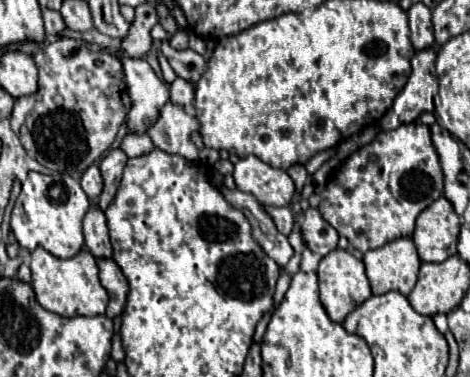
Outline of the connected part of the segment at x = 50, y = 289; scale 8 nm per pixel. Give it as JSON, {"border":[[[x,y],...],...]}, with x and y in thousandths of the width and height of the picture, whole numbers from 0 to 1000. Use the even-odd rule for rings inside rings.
{"border":[[[79,658],[66,668],[66,759],[79,780],[83,806],[104,822],[117,828],[126,838],[206,838],[206,833],[223,833],[232,785],[228,769],[215,759],[211,748],[211,711],[202,695],[202,679],[194,679],[194,668],[172,663],[164,679],[147,684],[147,690],[130,690],[113,674],[104,674],[96,658]]]}

